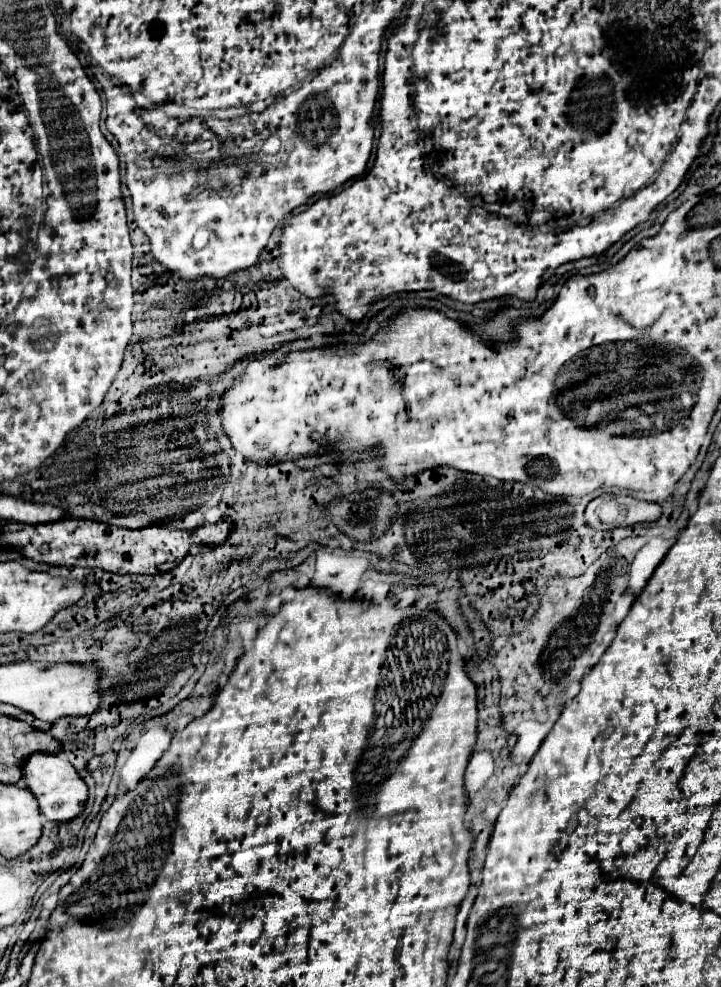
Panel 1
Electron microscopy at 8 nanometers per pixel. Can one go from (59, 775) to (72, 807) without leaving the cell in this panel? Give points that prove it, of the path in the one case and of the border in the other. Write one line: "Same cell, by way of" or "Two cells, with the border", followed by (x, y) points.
Same cell, by way of (64, 793)

